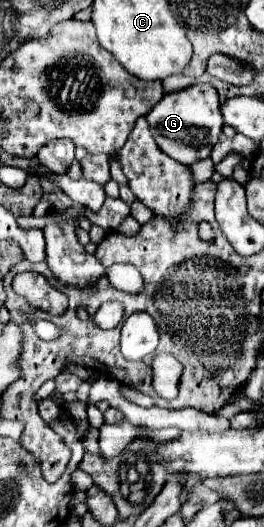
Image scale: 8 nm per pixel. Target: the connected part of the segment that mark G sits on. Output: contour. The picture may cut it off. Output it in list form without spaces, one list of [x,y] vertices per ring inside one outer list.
[[[197,81],[187,89],[167,93],[151,109],[151,113],[147,113],[147,121],[163,153],[167,153],[183,165],[203,161],[211,155],[211,149],[219,141],[223,127],[223,117],[219,113],[219,95],[209,81]]]

